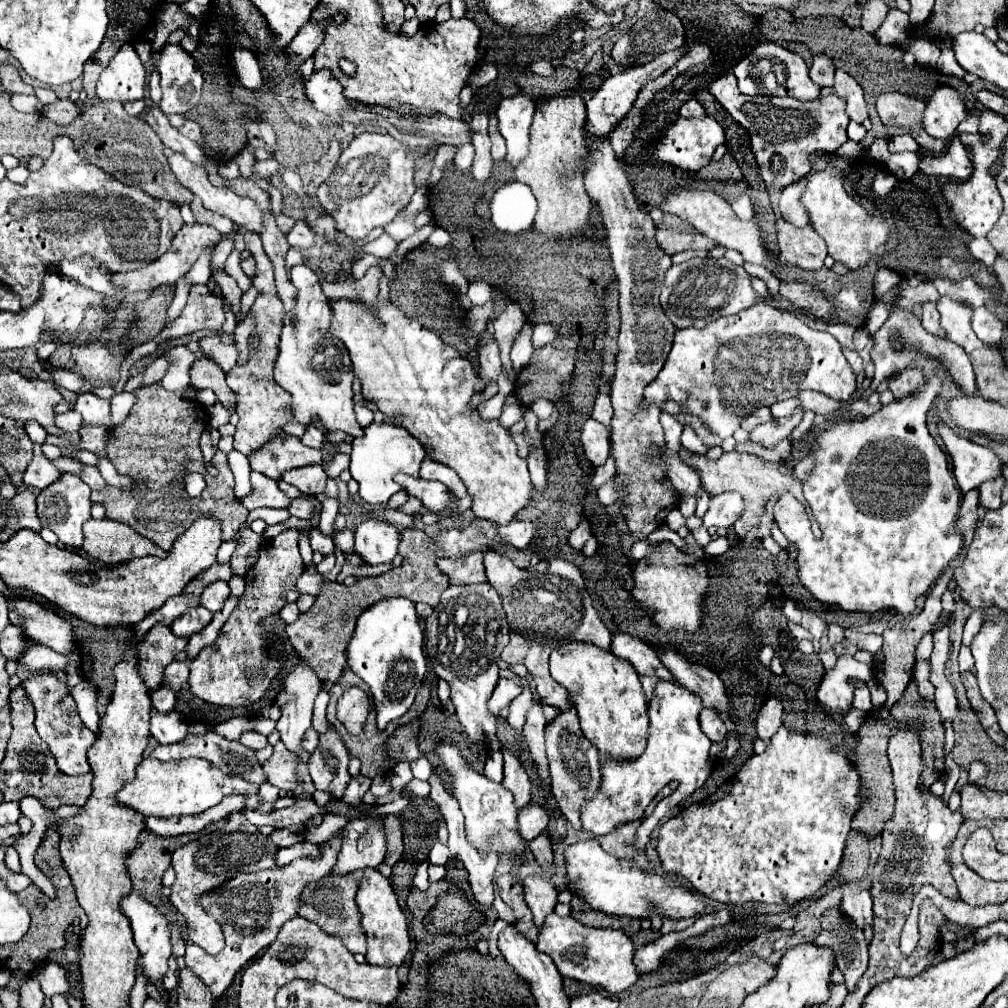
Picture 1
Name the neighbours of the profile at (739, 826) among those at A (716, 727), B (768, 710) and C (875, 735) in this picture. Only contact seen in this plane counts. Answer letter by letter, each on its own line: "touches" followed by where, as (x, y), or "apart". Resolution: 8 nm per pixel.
A: apart
B: touches (774, 733)
C: touches (862, 792)

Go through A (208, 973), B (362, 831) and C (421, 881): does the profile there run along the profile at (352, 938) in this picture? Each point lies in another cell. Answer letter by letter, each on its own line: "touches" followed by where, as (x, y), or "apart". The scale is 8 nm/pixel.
A: touches (304, 891)
B: touches (346, 873)
C: apart

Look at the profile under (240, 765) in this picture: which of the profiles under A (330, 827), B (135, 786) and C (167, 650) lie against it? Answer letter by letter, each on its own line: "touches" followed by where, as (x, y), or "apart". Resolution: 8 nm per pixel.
A: apart
B: touches (211, 763)
C: apart

